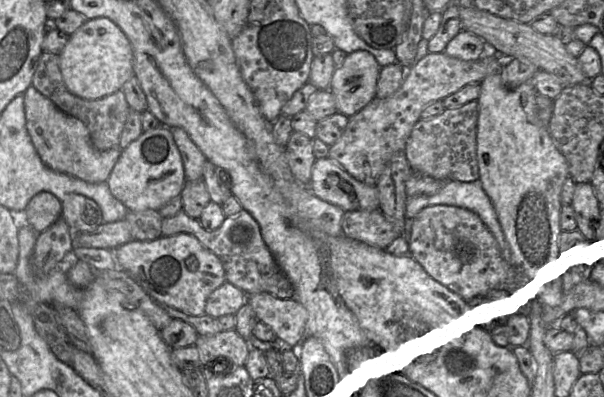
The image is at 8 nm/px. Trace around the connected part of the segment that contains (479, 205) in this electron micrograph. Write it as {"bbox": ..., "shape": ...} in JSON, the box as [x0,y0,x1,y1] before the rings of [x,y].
{"bbox":[424,180,511,263],"shape":[[[480,180],[446,181],[435,194],[424,197],[424,207],[449,205],[476,213],[498,242],[503,258],[510,263],[511,251],[499,223],[496,210],[483,190]]]}

